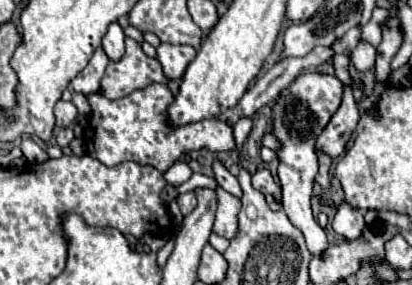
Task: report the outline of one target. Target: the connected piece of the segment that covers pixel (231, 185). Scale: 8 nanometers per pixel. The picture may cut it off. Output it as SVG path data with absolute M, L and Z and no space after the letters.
M216 159L216 161L212 163L212 169L214 169L214 177L216 177L216 181L218 181L218 185L220 185L222 189L226 189L228 193L232 193L232 195L236 195L236 197L242 197L242 189L240 189L238 179L224 167L222 161Z

